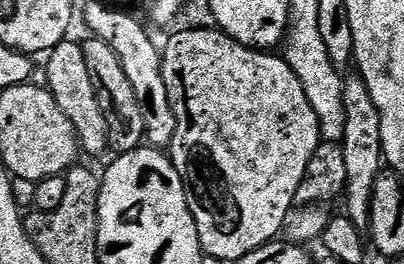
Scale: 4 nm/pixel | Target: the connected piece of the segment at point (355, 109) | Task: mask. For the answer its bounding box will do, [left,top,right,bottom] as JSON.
[343,72,383,232]

